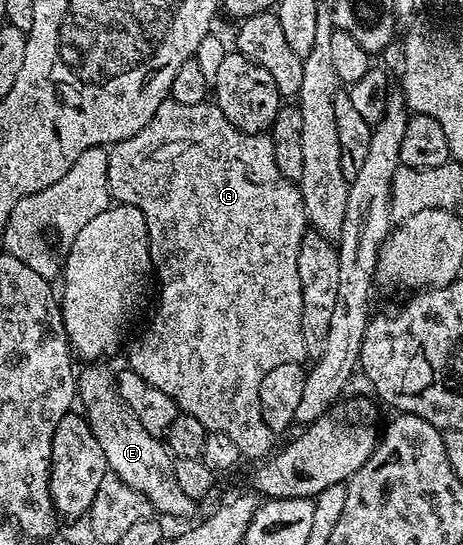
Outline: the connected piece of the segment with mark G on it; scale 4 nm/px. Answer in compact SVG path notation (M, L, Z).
M168 99L164 103L160 103L160 107L156 107L154 118L144 127L140 127L140 131L136 131L136 135L132 135L123 141L117 141L114 145L109 146L108 152L110 155L108 159L108 187L110 188L111 198L115 202L123 205L136 207L144 215L144 219L148 223L148 235L150 236L150 263L156 277L162 280L162 290L158 293L158 310L155 311L154 318L151 319L150 326L146 329L146 334L131 347L128 368L136 371L136 375L140 375L140 379L144 379L144 383L152 383L152 387L157 387L160 391L164 391L164 395L171 397L181 412L200 419L200 423L204 423L207 431L224 431L224 435L230 436L240 446L243 458L258 457L257 459L262 459L267 455L273 454L276 449L276 444L274 445L276 434L270 430L268 423L264 423L264 415L260 415L260 383L264 379L264 375L268 371L272 371L272 367L280 367L280 363L288 363L289 361L302 363L307 360L306 348L304 347L304 331L300 327L300 323L302 322L302 292L300 291L298 256L300 255L302 237L308 231L308 222L306 220L306 212L304 211L304 203L302 202L301 188L284 175L280 175L280 167L276 167L276 151L272 151L272 139L270 138L269 132L245 133L236 127L232 127L232 123L228 123L228 119L224 119L224 111L220 111L217 104L214 103L189 105L188 103L176 103Z

